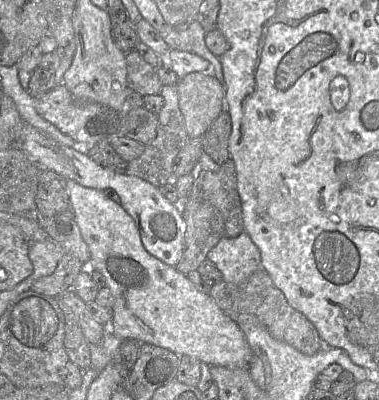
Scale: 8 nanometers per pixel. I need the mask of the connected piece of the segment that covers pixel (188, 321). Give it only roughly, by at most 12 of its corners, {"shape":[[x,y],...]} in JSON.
{"shape":[[66,180],[113,331],[248,368],[243,331],[151,255],[102,190]]}

